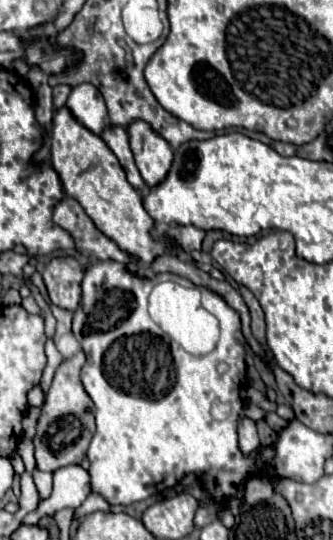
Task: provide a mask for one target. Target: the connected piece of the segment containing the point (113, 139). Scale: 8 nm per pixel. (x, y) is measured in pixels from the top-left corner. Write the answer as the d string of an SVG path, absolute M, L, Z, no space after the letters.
M109 125L109 127L103 129L101 139L109 145L109 149L111 149L111 151L115 153L115 157L119 159L121 167L123 167L125 173L127 173L127 181L129 181L135 189L139 189L141 193L145 193L145 189L143 189L145 183L143 183L143 179L141 179L141 175L139 175L139 169L135 167L133 153L131 153L131 149L129 149L127 131L125 131L123 127L119 127L119 125Z

